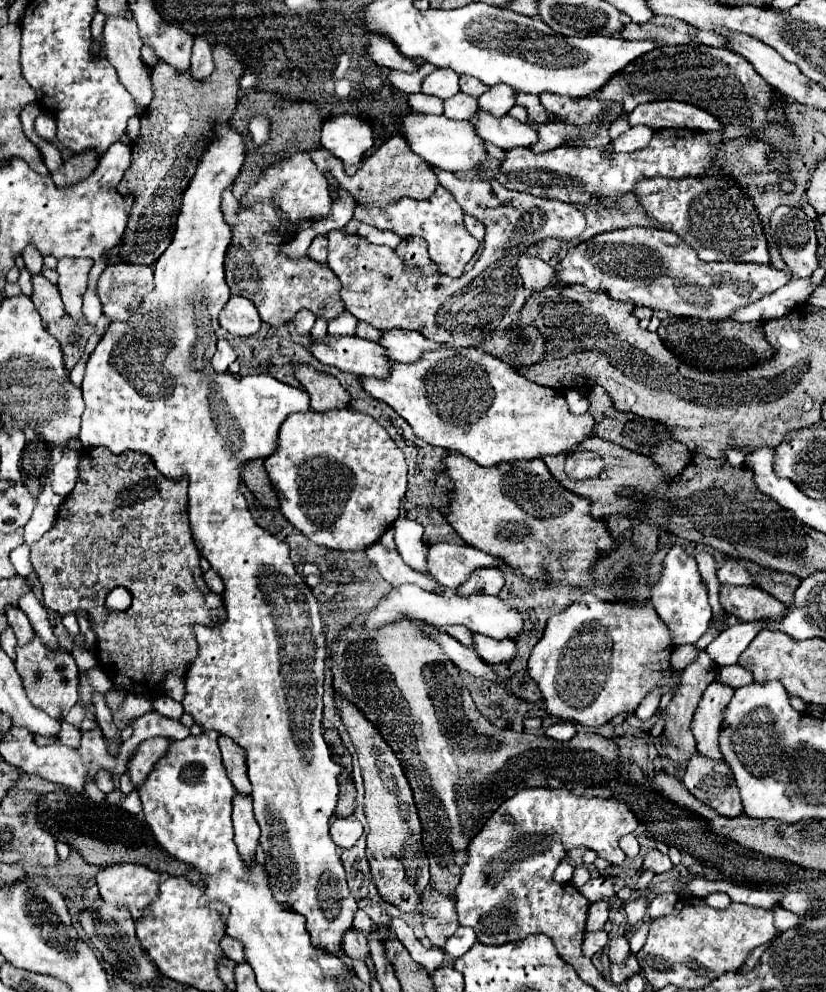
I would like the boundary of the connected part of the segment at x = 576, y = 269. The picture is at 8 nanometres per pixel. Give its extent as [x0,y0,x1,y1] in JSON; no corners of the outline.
[557,227,791,321]

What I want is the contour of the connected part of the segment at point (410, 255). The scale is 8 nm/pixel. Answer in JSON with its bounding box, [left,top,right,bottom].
[395,237,437,275]

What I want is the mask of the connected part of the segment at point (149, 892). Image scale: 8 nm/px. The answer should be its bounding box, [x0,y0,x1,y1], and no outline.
[97,865,159,921]

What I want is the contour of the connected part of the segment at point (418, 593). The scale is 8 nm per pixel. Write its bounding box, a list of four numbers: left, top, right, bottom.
[365,585,523,639]

